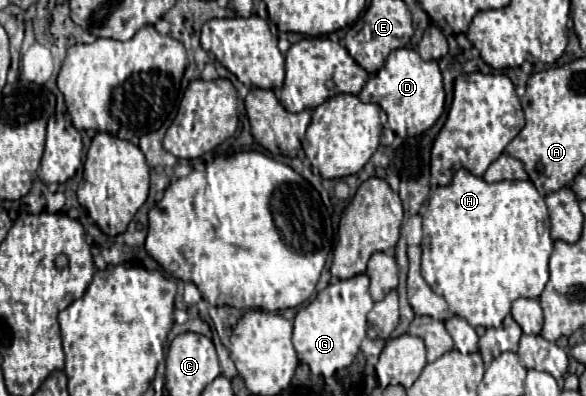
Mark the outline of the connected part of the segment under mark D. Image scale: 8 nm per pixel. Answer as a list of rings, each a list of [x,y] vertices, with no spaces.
[[[412,48],[394,50],[386,64],[368,78],[366,86],[358,94],[362,102],[380,104],[388,114],[388,126],[398,136],[414,136],[426,132],[444,112],[444,82],[434,60],[422,60],[420,54]]]

